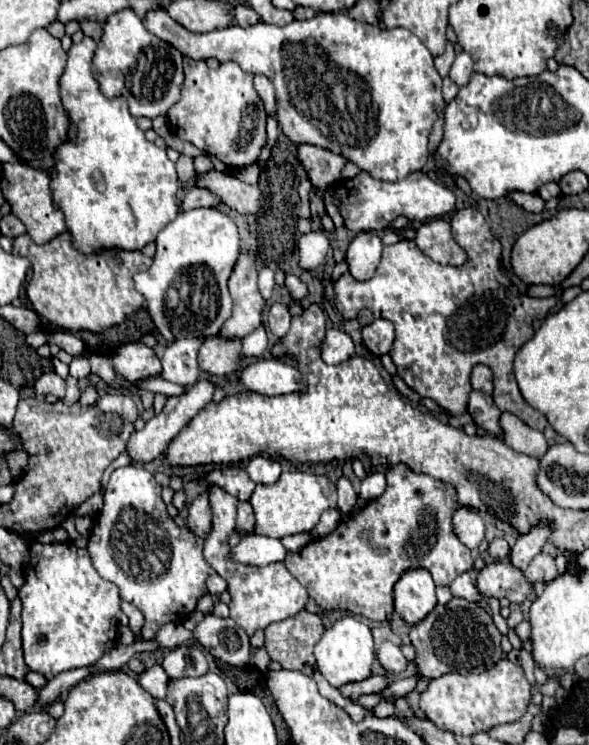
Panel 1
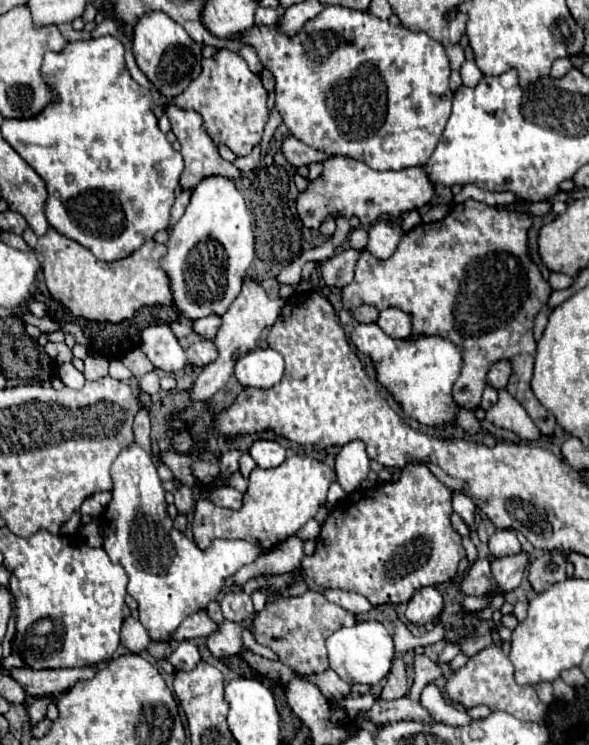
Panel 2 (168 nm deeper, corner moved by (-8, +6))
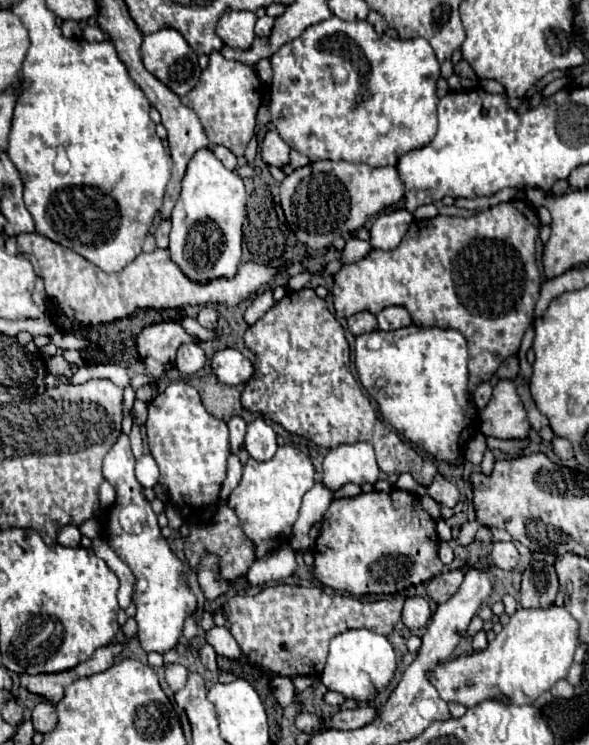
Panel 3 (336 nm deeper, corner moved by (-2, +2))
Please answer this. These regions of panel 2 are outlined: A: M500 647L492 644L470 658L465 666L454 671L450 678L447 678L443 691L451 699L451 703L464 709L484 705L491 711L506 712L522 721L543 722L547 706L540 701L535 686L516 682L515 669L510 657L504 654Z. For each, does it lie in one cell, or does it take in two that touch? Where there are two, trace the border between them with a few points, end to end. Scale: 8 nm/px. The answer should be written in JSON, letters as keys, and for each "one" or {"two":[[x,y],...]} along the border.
{"A":"one"}

